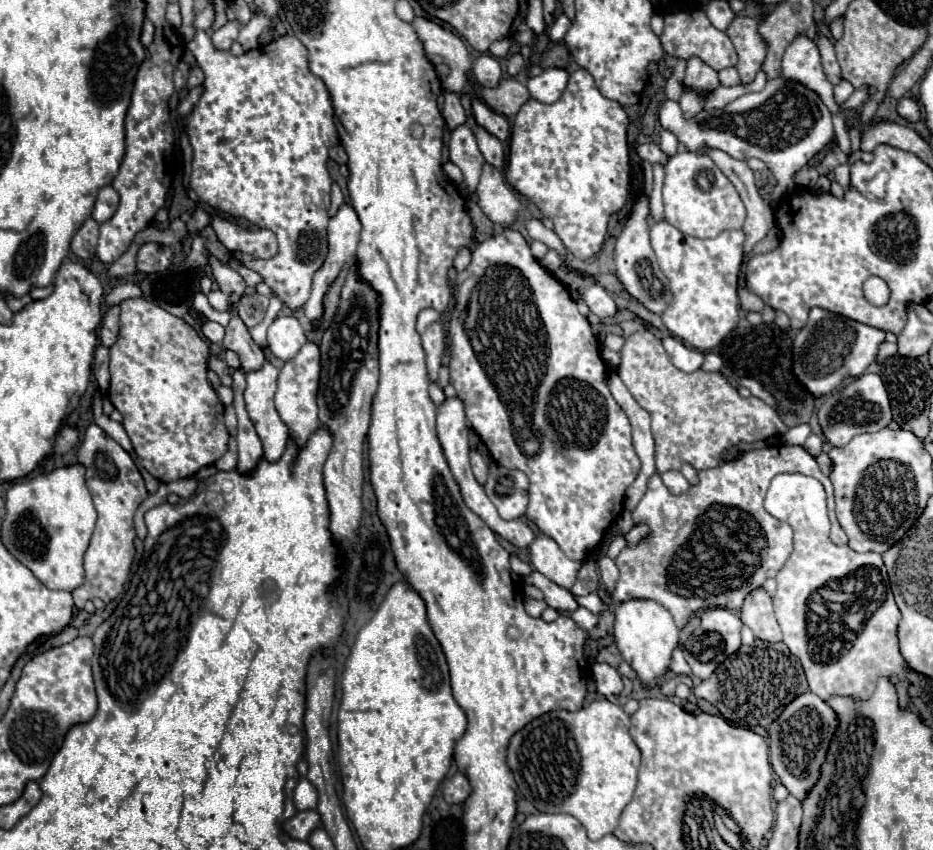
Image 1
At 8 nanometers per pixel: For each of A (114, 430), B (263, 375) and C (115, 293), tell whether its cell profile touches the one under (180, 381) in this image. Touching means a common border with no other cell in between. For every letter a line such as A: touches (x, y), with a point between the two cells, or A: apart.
A: touches (128, 437)
B: apart
C: touches (129, 298)

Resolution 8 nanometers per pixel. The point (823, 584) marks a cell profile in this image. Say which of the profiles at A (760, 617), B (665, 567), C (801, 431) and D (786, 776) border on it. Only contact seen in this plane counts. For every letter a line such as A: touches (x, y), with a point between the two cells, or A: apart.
A: touches (776, 618)
B: touches (788, 523)
C: apart
D: touches (817, 695)

